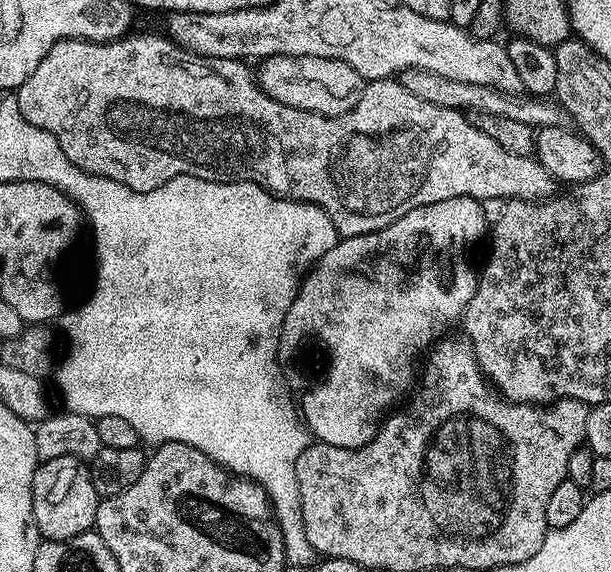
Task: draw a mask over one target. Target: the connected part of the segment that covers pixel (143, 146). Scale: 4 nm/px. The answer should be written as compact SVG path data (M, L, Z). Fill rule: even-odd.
M159 32L160 34L136 33L119 37L117 41L68 39L56 43L52 47L52 51L48 51L48 55L44 55L44 59L40 59L40 67L36 67L36 71L32 71L32 75L28 75L28 79L24 79L24 83L16 91L18 106L24 119L28 119L28 123L52 134L56 143L60 143L60 151L64 151L64 155L68 155L68 159L72 163L76 163L76 167L80 167L85 173L116 179L116 183L124 183L124 187L141 193L152 191L156 187L184 175L192 175L209 181L253 181L255 185L261 185L277 196L318 205L330 216L342 237L375 233L388 227L396 219L408 215L408 211L412 211L416 207L440 203L444 199L453 197L472 197L479 203L485 203L493 197L520 201L545 201L546 198L555 196L554 177L548 175L548 171L544 171L542 164L533 156L521 157L512 155L512 151L504 151L504 147L500 147L500 143L496 143L496 139L492 139L492 135L484 135L484 131L480 131L480 127L476 127L473 120L463 110L445 109L436 103L416 99L416 95L412 95L412 91L408 91L402 86L401 80L387 79L365 82L360 99L354 109L349 109L347 113L341 113L335 117L325 117L312 111L288 107L288 103L280 103L269 97L258 86L255 70L251 66L249 69L246 66L249 64L245 60L228 59L226 71L220 73L224 79L208 77L208 81L204 81L204 85L190 83L190 87L188 87L188 75L182 69L166 69L166 44L170 42L169 36L163 35L161 32ZM172 89L174 91L190 89L194 93L190 93L190 97L186 97L186 93L184 93L184 97L176 97L176 93L174 95L170 93Z

